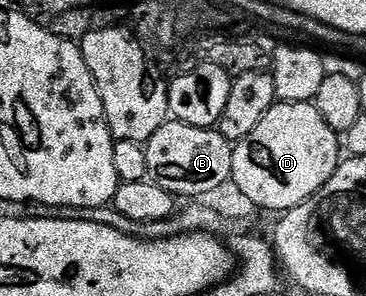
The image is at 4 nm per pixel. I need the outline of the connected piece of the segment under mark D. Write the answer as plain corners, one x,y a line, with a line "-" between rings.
278,102
259,120
255,132
233,147
232,185
239,191
241,198
246,198
254,207
262,206
265,210
284,212
294,210
301,202
306,202
315,192
331,180
331,176
343,158
343,146
339,136
329,127
327,120
319,116
313,102

